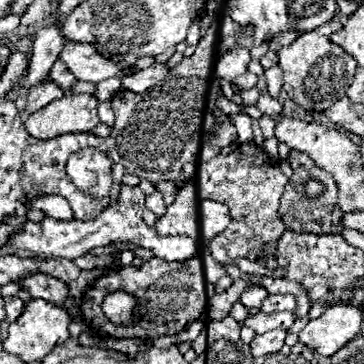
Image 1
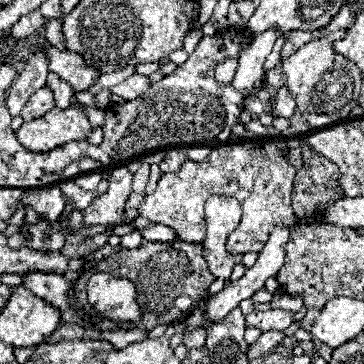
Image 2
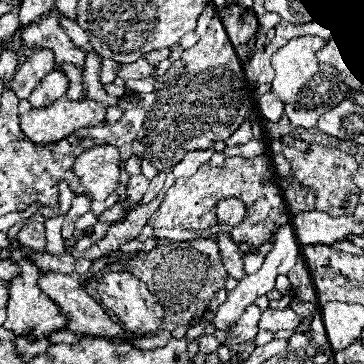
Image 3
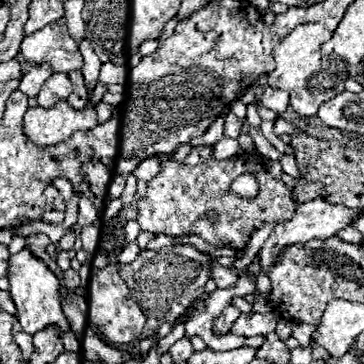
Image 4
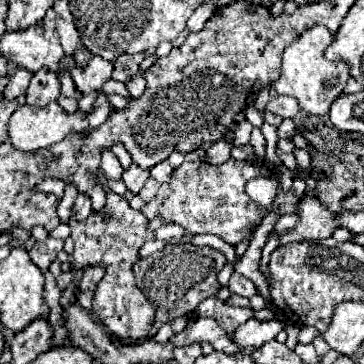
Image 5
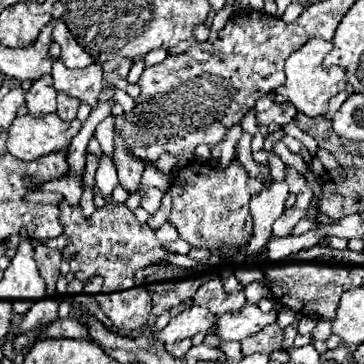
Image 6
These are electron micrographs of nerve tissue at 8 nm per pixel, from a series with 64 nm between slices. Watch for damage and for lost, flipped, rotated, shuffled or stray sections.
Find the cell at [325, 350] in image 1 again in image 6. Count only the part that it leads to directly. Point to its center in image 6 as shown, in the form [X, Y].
[362, 313]

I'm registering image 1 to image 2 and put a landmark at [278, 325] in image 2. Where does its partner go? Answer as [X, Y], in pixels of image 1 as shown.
[274, 330]

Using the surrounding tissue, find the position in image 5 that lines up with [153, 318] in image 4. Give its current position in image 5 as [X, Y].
[162, 315]

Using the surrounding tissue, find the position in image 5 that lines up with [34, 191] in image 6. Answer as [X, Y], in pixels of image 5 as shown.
[31, 183]

